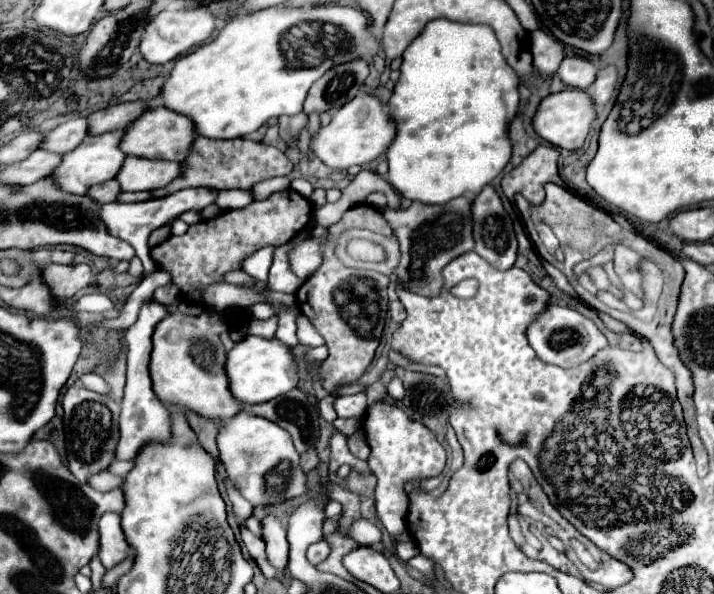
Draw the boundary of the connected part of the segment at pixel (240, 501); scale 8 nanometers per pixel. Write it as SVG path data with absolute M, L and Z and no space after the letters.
M218 465L218 471L220 471L220 475L222 475L224 481L226 481L226 493L228 493L230 501L232 501L232 505L234 505L234 513L236 513L236 517L238 517L238 523L240 523L240 527L244 527L244 525L246 525L246 519L252 515L252 505L228 483L222 465Z

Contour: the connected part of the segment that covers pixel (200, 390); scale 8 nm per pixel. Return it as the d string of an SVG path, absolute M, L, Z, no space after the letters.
M180 311L166 315L158 325L152 335L152 359L150 359L150 377L154 385L154 393L162 403L174 403L180 405L182 409L190 409L200 413L202 417L210 419L228 419L242 411L244 407L236 403L228 391L228 379L224 375L224 361L226 361L226 349L220 341L220 333L228 331L228 319L222 313L202 313L198 317L184 315Z

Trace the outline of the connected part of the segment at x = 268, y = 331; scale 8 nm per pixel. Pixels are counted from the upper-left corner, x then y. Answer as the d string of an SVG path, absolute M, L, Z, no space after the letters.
M270 317L266 321L250 321L250 335L258 335L264 339L272 339L278 327L278 317Z

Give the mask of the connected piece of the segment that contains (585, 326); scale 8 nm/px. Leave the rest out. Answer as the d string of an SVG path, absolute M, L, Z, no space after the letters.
M550 305L538 319L532 323L526 331L526 337L536 351L536 355L544 363L552 363L558 367L578 367L586 361L590 361L600 349L608 347L608 339L602 335L602 331L584 315L570 307L560 307L560 305Z

